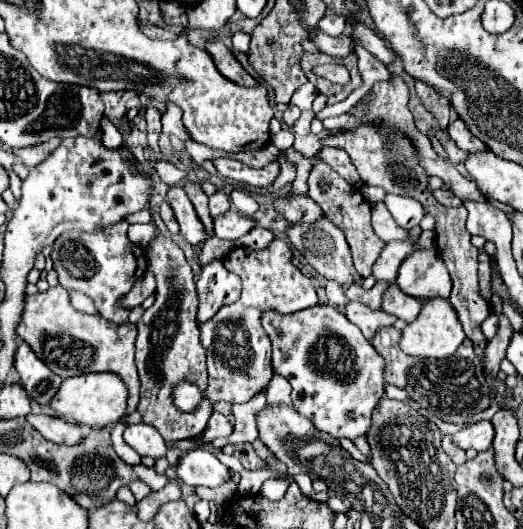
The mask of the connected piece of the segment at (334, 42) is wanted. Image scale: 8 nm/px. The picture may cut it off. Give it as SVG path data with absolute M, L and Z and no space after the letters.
M325 33L315 35L313 43L327 55L333 57L347 57L349 55L349 47L351 47L351 39L347 35L339 35L339 37L327 37Z

